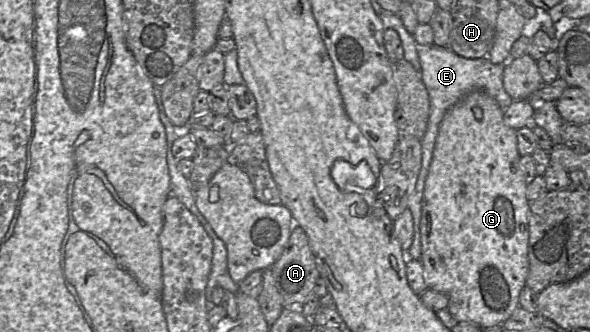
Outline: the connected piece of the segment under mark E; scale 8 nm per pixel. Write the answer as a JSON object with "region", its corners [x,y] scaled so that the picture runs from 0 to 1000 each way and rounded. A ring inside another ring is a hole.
{"region":[[[705,130],[707,157],[714,196],[715,244],[727,286],[727,355],[719,410],[714,419],[715,479],[714,503],[705,545],[702,575],[693,590],[690,627],[698,642],[702,672],[700,729],[690,756],[683,753],[686,789],[697,780],[714,780],[714,723],[712,723],[712,657],[714,620],[719,575],[719,554],[725,524],[727,497],[732,479],[734,446],[742,401],[744,373],[756,337],[776,310],[788,283],[805,265],[824,274],[831,289],[851,307],[854,334],[869,307],[869,298],[853,262],[851,232],[858,193],[836,193],[824,172],[808,178],[785,175],[769,160],[761,142],[742,142],[737,136],[719,139]]]}

